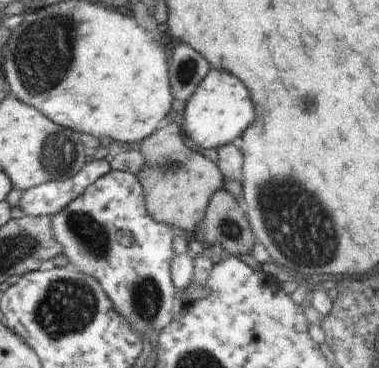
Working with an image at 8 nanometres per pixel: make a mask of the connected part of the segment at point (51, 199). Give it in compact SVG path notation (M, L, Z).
M108 158L94 160L85 164L73 178L64 181L49 181L42 185L22 191L19 208L30 217L52 216L67 208L71 201L85 192L97 178L109 171Z

